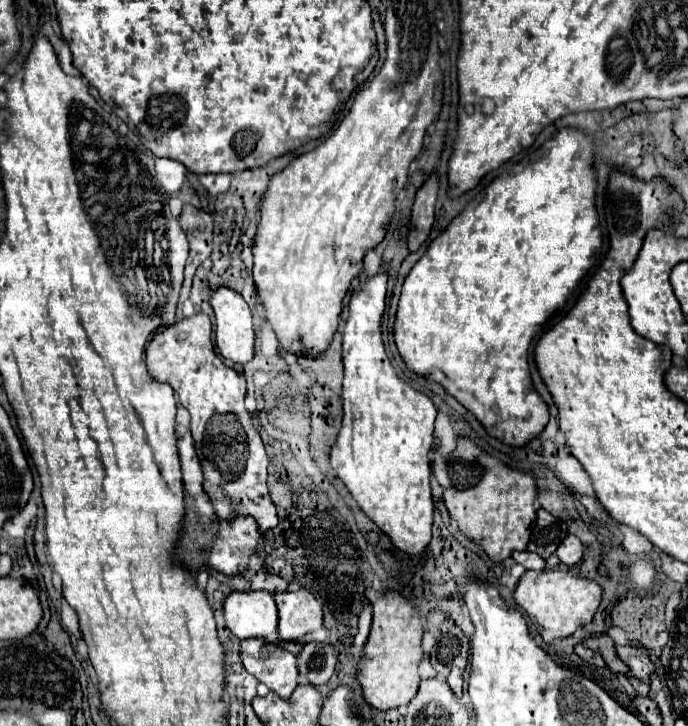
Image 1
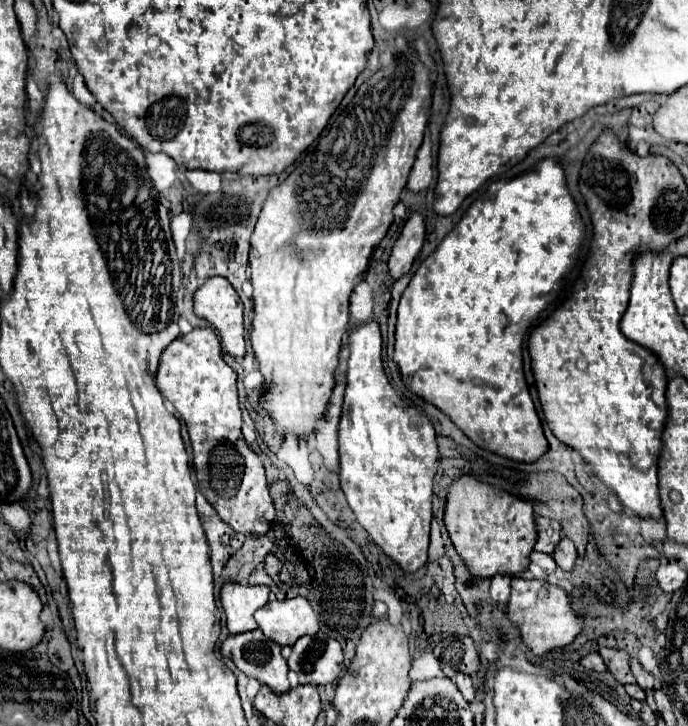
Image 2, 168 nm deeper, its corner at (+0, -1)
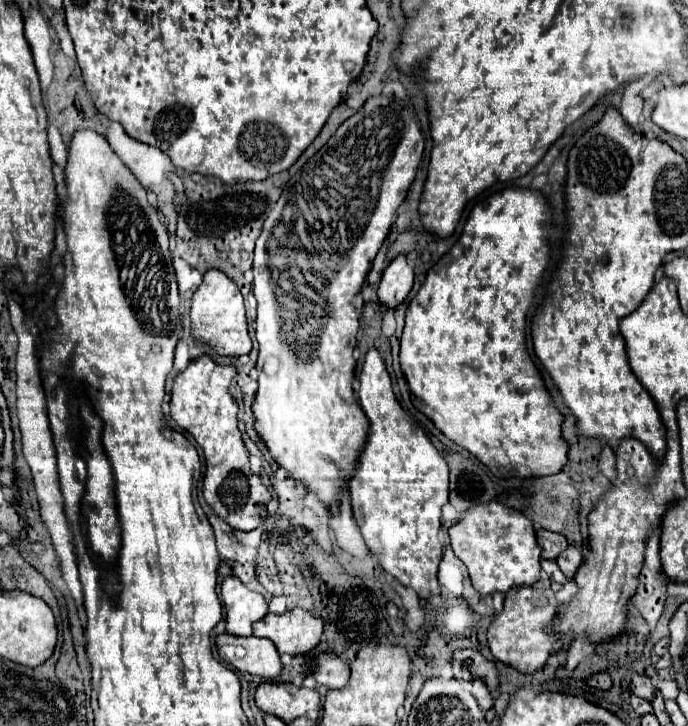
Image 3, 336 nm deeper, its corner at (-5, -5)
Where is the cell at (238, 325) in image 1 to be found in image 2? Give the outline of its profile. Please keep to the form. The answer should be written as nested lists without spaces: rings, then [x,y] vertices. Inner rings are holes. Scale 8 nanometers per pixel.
[[[211,277],[197,289],[195,313],[217,329],[221,345],[231,357],[245,357],[243,303],[227,279]]]

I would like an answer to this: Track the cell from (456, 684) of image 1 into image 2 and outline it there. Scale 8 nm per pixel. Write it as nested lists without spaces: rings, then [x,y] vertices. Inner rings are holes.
[[[459,673],[459,675],[455,677],[455,683],[457,683],[457,687],[459,687],[461,695],[463,695],[467,701],[473,701],[473,697],[475,697],[475,689],[473,689],[471,677],[469,677],[469,675],[463,675],[463,673]]]

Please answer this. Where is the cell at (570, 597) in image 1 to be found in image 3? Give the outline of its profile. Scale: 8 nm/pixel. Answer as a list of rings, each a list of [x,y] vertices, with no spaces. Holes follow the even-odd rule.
[[[524,587],[508,591],[502,613],[496,615],[496,619],[490,623],[486,633],[492,655],[500,663],[510,665],[520,673],[534,673],[536,669],[540,669],[550,657],[550,649],[554,643],[554,635],[544,633],[544,629],[552,623],[556,615],[556,607],[558,603],[552,591],[538,591],[530,599],[524,599]]]

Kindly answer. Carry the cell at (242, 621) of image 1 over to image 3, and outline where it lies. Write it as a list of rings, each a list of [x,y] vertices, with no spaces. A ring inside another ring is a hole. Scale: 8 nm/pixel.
[[[238,577],[222,579],[222,601],[226,605],[226,633],[252,635],[252,623],[268,611],[266,599],[250,591]]]

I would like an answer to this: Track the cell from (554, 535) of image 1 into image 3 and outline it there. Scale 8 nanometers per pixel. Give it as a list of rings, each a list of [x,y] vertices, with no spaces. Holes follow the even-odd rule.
[[[540,529],[536,537],[538,537],[538,545],[542,547],[546,559],[556,559],[556,555],[568,547],[564,535],[556,535],[556,533]]]

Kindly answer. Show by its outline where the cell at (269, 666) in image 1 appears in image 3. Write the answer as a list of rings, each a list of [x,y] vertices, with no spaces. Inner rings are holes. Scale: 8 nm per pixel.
[[[222,633],[216,637],[218,655],[222,661],[236,667],[240,673],[250,673],[262,679],[278,679],[282,671],[280,655],[272,641],[260,637],[236,637]]]

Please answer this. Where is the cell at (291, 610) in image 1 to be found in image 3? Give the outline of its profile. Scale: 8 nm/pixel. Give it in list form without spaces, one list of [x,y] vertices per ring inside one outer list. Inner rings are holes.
[[[292,609],[292,611],[286,611],[284,615],[266,615],[264,619],[256,621],[254,623],[254,635],[270,639],[276,645],[276,649],[280,651],[280,655],[284,655],[284,653],[306,655],[308,651],[312,651],[320,643],[322,621],[304,609]]]

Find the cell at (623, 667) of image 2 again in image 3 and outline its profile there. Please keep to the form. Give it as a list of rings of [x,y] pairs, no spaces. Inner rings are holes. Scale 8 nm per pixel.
[[[634,675],[634,681],[632,681],[632,693],[646,699],[646,701],[652,701],[654,695],[656,695],[656,689],[652,685],[652,681],[644,675]]]

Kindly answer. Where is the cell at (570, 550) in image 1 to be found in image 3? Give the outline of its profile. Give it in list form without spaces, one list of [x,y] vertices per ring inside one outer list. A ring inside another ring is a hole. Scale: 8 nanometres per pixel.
[[[568,545],[568,547],[566,547],[566,551],[562,551],[562,553],[558,555],[556,563],[558,563],[560,571],[562,571],[568,579],[572,579],[572,577],[574,577],[574,573],[578,571],[578,567],[580,567],[582,559],[584,559],[584,557],[582,557],[580,549],[576,549],[574,545]]]

